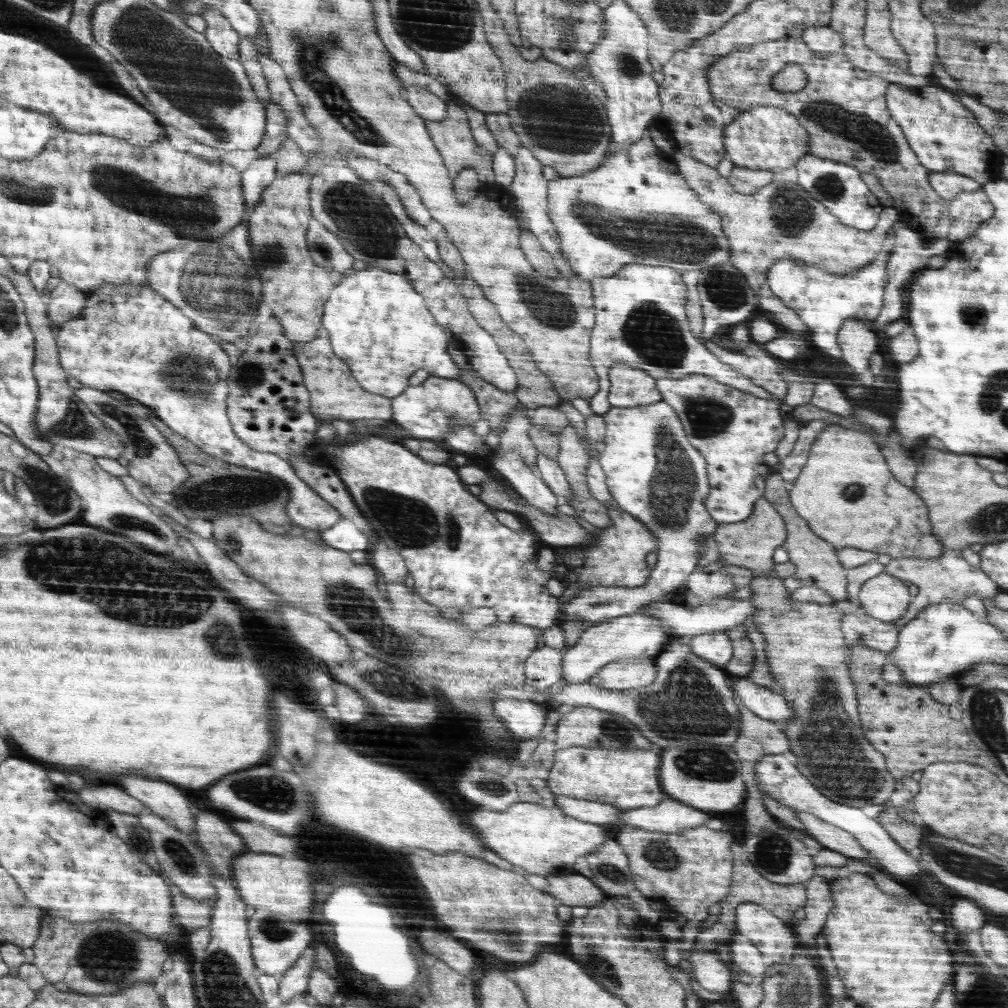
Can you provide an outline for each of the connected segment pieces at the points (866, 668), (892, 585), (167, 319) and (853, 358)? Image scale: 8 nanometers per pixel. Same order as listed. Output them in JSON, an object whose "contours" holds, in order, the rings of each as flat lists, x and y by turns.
{"contours":[[[854,645,851,651,849,673,856,687,865,737,885,755,898,790,902,788,904,776,912,776,914,772,923,771,937,762,968,762,993,772,997,769,987,754,972,741,964,723,952,719,948,713,949,706,932,699,926,685,885,681,882,672,888,654,866,645]],[[888,573,879,574,860,587,856,602,872,618,886,622,898,621,908,614,913,600,902,581]],[[103,284,95,292,90,292,87,301,87,308,81,317,67,322,57,334,62,367,71,377,86,386,103,391,117,390,138,400,150,407,176,432,216,458,280,478,289,487,290,502,286,509,296,526,322,532,338,522,341,514,297,476,288,460,271,452,258,452,244,444,237,435,233,419,229,415,230,394,233,393,229,378,230,373,233,373,235,360,228,356,228,352,223,350,215,336,201,330,194,324,196,321,193,317,150,286]],[[847,318,840,327,838,339,843,350,843,360,854,373,859,375,869,370,870,356,878,348,878,338,866,326,866,321]]]}

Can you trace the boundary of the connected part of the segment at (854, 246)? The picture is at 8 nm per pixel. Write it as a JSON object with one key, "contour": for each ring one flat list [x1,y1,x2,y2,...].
{"contour":[[676,154,675,160,689,186,700,194,704,203,721,215,725,237,732,247,729,261,741,271,758,298,762,298,762,310,775,314,768,318,783,328,796,333,809,331,797,314,784,306,768,286,766,274,777,261,798,258,806,265,832,274,850,274,868,266,879,254,880,242,871,231,844,226,838,222,837,215,799,184,774,179,758,192,745,195,736,192,716,167,686,154]]}

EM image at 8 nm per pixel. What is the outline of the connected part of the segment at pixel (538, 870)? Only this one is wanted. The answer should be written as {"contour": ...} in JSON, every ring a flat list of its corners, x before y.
{"contour":[[518,801,504,811,481,808,470,814,470,825,484,840,486,848,537,876,566,875,578,856,596,852,606,840,610,840,607,826,574,819,553,803]]}

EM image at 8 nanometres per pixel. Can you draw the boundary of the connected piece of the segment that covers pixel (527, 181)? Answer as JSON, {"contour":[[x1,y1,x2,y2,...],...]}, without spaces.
{"contour":[[525,146,518,149,515,156,515,176,510,186,511,193,520,202,520,210,523,211,524,216,527,218,529,230,538,239,542,248,550,254,553,258,556,268,562,277,578,277,577,274,569,266,569,262,561,255,559,247,560,239,558,233,548,216,549,204,547,200,549,181,546,180,544,175,544,166,540,164,534,155]]}

